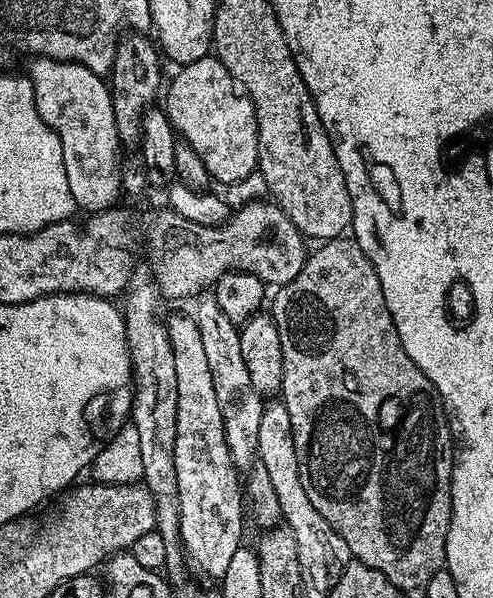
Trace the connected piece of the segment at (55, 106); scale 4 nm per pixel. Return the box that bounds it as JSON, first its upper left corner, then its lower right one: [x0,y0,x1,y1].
[28,57,120,214]

